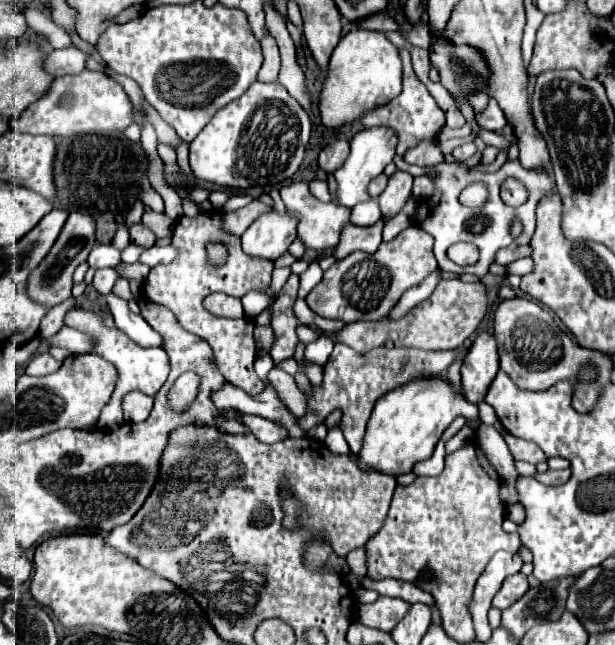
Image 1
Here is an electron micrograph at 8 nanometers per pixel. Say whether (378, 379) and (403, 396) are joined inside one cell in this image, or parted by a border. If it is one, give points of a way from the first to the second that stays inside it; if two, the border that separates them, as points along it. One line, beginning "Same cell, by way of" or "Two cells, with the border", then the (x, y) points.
Two cells, with the border (368, 420), (374, 410), (374, 405), (378, 402), (378, 399), (382, 398), (382, 395), (394, 391), (398, 387), (406, 386), (415, 380), (438, 377)

